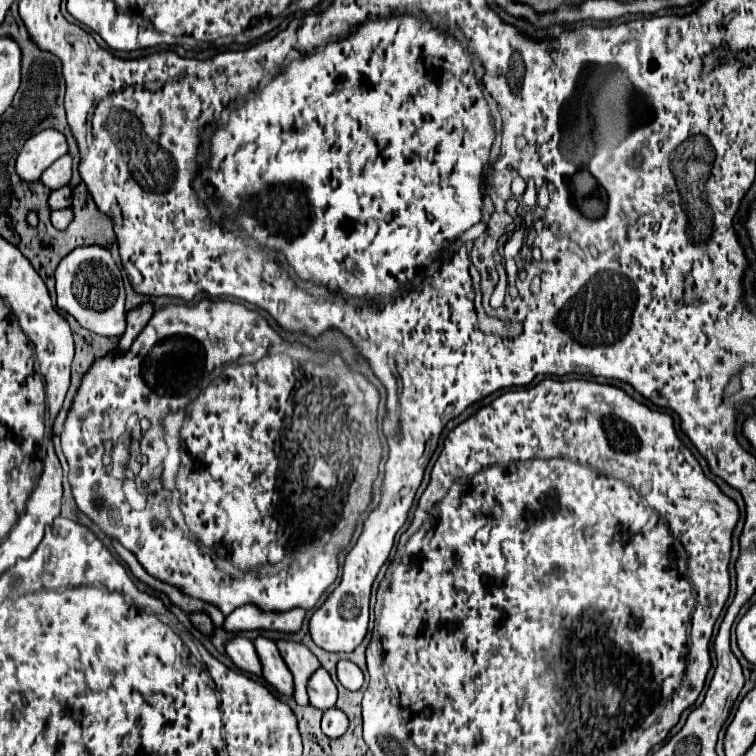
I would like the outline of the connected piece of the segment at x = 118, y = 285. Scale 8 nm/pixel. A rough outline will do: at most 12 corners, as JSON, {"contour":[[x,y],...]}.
{"contour":[[100,246],[56,268],[58,308],[100,336],[126,328],[122,272]]}

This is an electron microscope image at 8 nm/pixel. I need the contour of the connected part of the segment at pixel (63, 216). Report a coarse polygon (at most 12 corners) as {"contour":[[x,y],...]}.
{"contour":[[70,208],[56,210],[50,214],[56,230],[66,230],[72,220]]}

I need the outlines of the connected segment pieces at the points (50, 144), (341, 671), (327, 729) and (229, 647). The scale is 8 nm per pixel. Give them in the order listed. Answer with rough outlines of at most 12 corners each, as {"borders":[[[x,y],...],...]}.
{"borders":[[[56,130],[28,138],[16,158],[16,174],[34,182],[68,152]],[[350,660],[336,666],[340,684],[358,690],[364,684],[362,670]],[[330,708],[322,716],[322,732],[338,738],[348,728],[342,710]],[[236,636],[226,642],[230,660],[250,674],[260,676],[254,644]]]}

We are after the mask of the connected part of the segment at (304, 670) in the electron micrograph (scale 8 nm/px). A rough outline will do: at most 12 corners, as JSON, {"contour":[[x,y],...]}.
{"contour":[[276,640],[294,676],[294,700],[308,704],[306,682],[320,662],[304,644]]}

